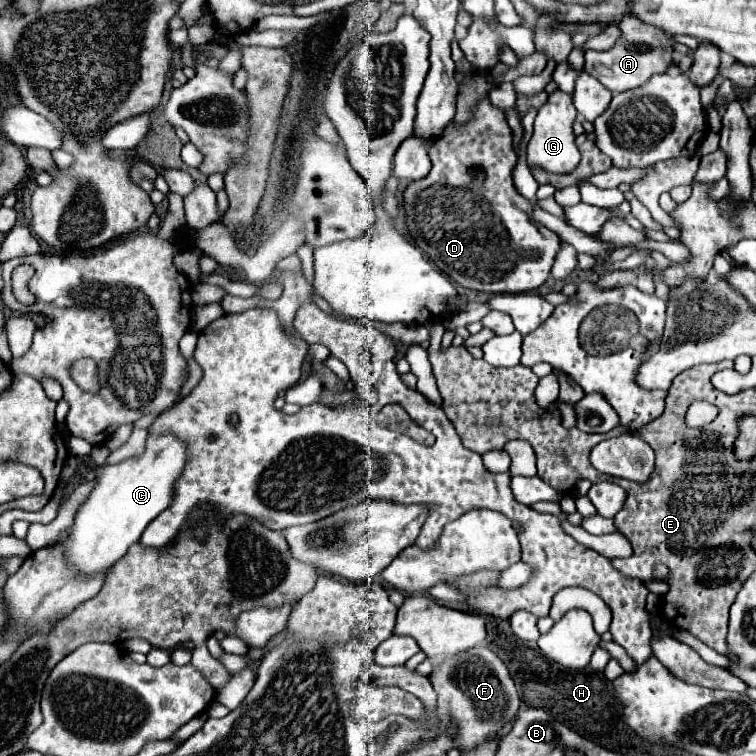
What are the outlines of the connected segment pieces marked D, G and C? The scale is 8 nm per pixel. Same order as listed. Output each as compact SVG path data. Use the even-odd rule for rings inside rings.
M486 95L472 107L472 117L466 123L450 121L442 135L428 141L432 169L428 177L408 183L404 189L406 225L414 245L452 281L466 289L484 293L528 293L538 289L550 275L550 267L560 247L554 231L532 219L532 203L524 199L513 184L512 172L517 156L512 151L512 131L502 109L494 107ZM470 169L484 169L486 181L476 181Z
M562 91L552 93L546 105L540 107L533 124L533 134L526 149L526 161L530 169L538 167L548 173L570 173L578 165L580 153L574 145L574 133L572 133L574 119L576 119L576 109L572 105L572 97Z
M166 433L166 435L148 435L146 447L142 453L138 453L136 457L124 459L114 467L104 467L90 497L78 509L74 525L68 531L68 537L62 541L68 563L74 569L82 571L84 575L94 575L112 567L120 557L124 557L128 547L132 543L138 543L146 525L152 519L156 519L166 507L170 507L170 501L174 501L174 481L178 481L178 475L182 475L182 467L186 465L188 459L190 459L188 447L182 445L182 441L176 435Z

